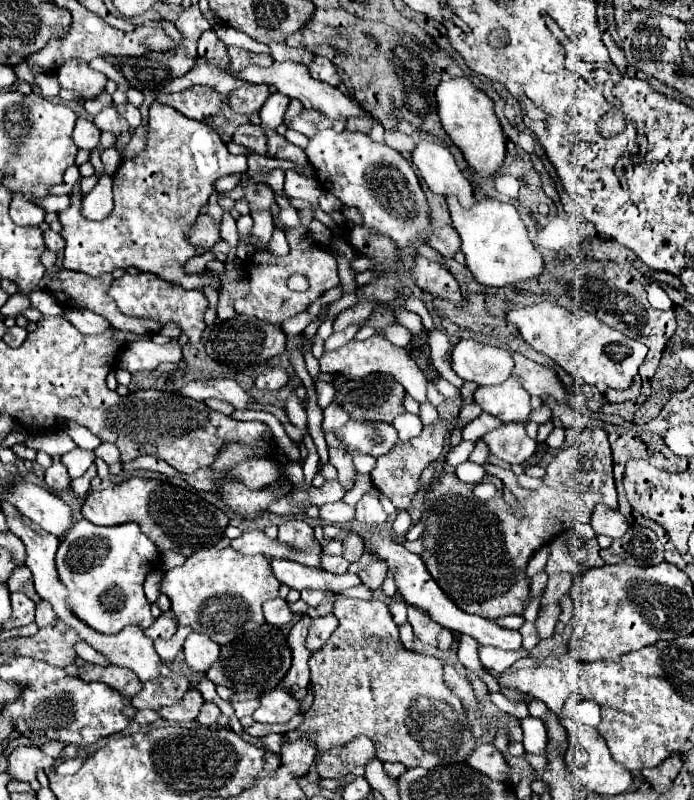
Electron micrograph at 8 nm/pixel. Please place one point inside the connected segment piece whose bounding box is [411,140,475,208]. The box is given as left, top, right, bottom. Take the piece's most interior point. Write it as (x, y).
(437, 166)

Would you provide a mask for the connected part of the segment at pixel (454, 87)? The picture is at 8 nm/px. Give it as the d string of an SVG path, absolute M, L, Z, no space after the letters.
M451 78L447 82L441 82L435 90L435 98L439 104L437 112L443 128L455 146L461 148L469 166L475 168L481 176L493 176L505 160L505 136L495 114L493 100L483 90L475 88L467 78Z

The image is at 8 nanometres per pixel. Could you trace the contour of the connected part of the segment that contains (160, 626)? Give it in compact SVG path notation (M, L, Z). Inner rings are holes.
M163 612L155 622L153 626L147 628L147 636L157 640L157 638L171 638L177 630L177 622L173 620L173 612Z

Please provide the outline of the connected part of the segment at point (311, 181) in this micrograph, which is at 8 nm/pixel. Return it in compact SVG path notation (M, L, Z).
M287 172L285 178L285 190L293 190L295 198L305 200L313 206L313 210L319 210L319 196L321 196L321 186L315 178L305 178L299 176L297 172Z

